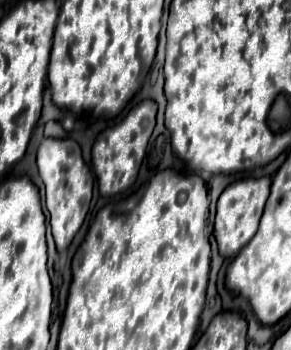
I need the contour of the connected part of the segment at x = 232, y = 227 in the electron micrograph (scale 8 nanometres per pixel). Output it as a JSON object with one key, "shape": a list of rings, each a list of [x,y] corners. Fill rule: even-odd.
{"shape":[[[259,177],[259,179],[241,179],[231,183],[217,199],[217,217],[215,217],[215,239],[219,245],[221,257],[235,257],[241,247],[245,247],[251,237],[257,231],[265,201],[269,197],[269,187],[271,187],[271,177]]]}

